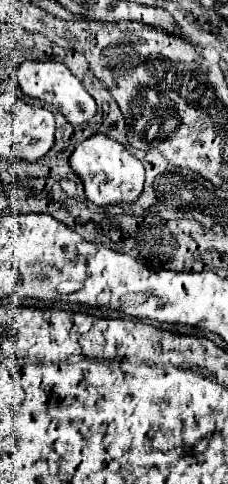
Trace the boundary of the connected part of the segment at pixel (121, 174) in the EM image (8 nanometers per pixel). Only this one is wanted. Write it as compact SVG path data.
M93 134L91 138L83 140L69 158L71 168L77 172L85 186L85 194L93 204L121 204L121 202L135 202L143 190L145 170L137 156L133 156L123 144L111 140L105 134Z

